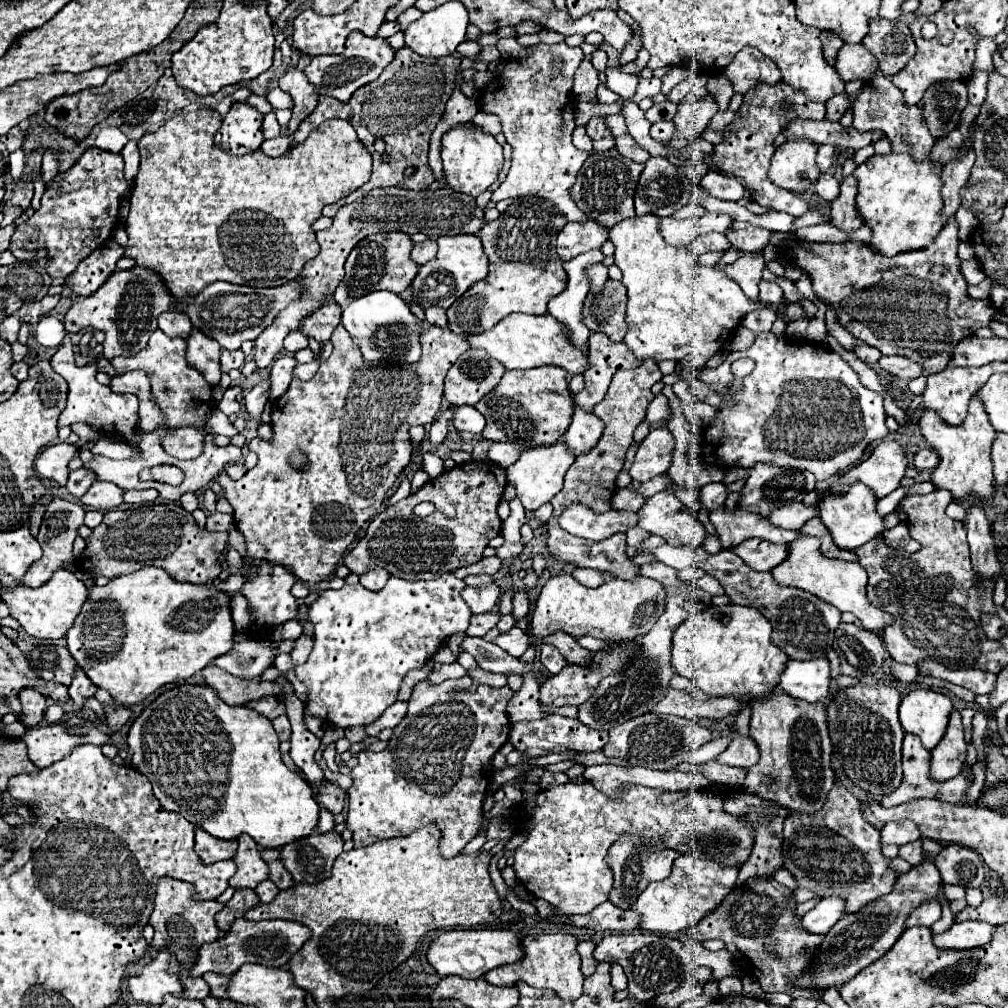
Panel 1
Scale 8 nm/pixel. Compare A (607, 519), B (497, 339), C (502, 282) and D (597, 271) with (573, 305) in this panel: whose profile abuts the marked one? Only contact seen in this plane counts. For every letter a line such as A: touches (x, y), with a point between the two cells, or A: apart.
A: apart
B: touches (566, 330)
C: touches (562, 289)
D: touches (589, 278)

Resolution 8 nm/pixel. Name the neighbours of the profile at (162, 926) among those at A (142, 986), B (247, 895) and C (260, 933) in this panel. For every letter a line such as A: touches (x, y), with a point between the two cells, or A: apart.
A: touches (166, 950)
B: touches (215, 920)
C: touches (198, 951)

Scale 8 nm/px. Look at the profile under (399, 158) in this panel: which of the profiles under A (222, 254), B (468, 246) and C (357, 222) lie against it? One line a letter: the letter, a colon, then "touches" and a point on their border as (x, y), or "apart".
A: touches (353, 129)
B: apart
C: touches (376, 187)

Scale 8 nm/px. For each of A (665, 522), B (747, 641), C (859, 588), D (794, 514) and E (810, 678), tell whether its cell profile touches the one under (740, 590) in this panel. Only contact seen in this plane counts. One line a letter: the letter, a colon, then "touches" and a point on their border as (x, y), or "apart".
A: touches (684, 546)
B: touches (768, 622)
C: touches (805, 591)
D: apart
E: touches (807, 660)

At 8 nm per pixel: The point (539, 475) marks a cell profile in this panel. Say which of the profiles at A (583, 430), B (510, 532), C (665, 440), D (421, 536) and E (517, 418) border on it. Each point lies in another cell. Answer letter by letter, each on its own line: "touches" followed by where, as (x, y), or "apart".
A: touches (567, 448)
B: touches (522, 505)
C: apart
D: touches (506, 475)
E: touches (546, 445)

